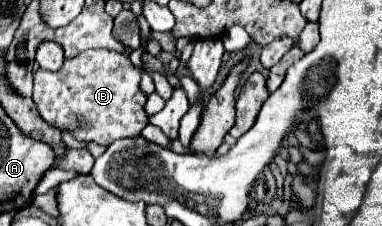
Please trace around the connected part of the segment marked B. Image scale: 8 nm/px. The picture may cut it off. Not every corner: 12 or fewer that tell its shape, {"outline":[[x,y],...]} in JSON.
{"outline":[[85,50],[39,68],[41,118],[109,146],[147,126],[141,70]]}

